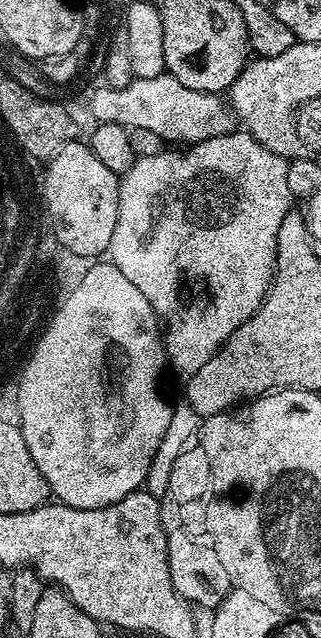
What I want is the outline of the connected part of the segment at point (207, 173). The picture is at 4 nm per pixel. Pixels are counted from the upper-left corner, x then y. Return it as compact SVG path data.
M231 130L224 136L189 143L183 150L185 152L163 150L149 157L137 156L134 166L130 166L130 170L120 176L118 222L114 222L114 238L110 238L110 246L107 250L110 263L118 266L118 270L122 270L122 274L126 274L128 281L134 282L134 286L138 286L138 290L142 290L142 294L146 294L146 302L150 302L153 310L162 316L210 314L209 308L203 308L203 310L198 310L193 314L187 303L192 298L220 300L220 306L226 306L226 308L228 308L228 304L226 304L228 300L257 300L261 304L264 296L268 293L268 287L272 284L272 278L276 274L276 247L283 229L280 227L283 226L288 211L291 208L293 211L294 208L294 201L290 194L290 182L288 181L289 161L285 157L266 150L248 132L243 130Z

